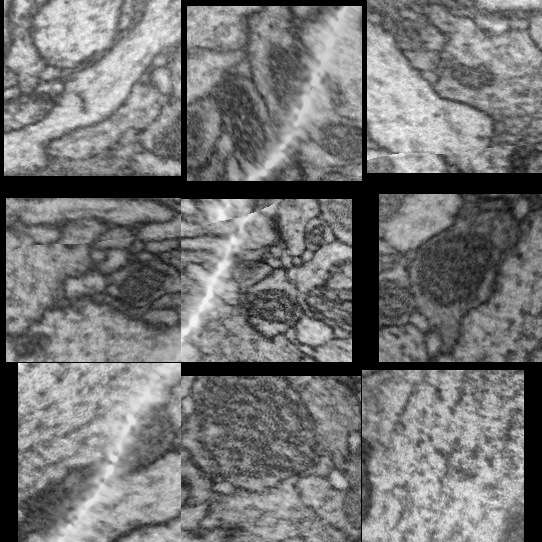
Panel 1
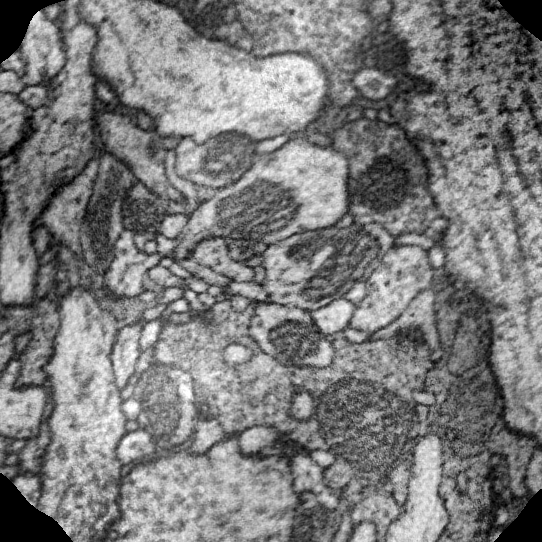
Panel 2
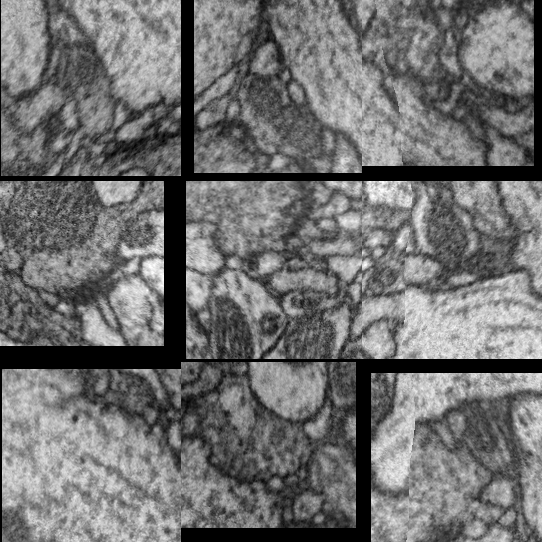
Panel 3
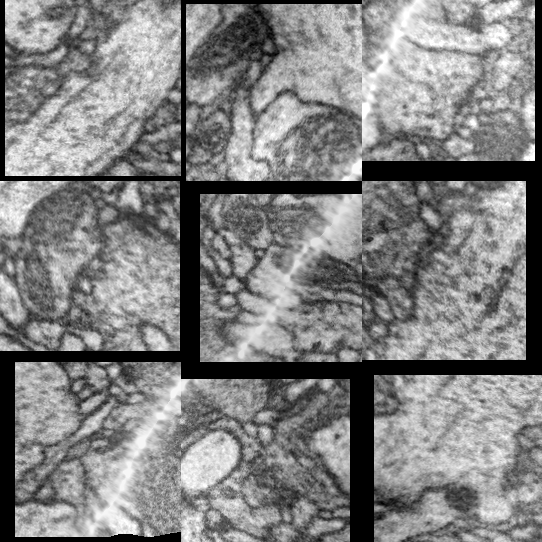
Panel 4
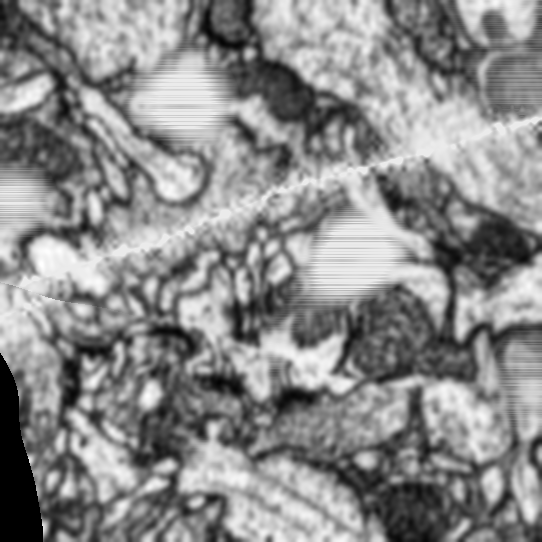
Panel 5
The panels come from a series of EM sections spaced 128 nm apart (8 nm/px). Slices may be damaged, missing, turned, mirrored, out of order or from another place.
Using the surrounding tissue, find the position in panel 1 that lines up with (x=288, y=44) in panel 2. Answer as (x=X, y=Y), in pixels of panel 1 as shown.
(x=478, y=106)

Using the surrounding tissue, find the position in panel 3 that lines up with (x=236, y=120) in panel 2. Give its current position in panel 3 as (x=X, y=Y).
(x=394, y=410)

